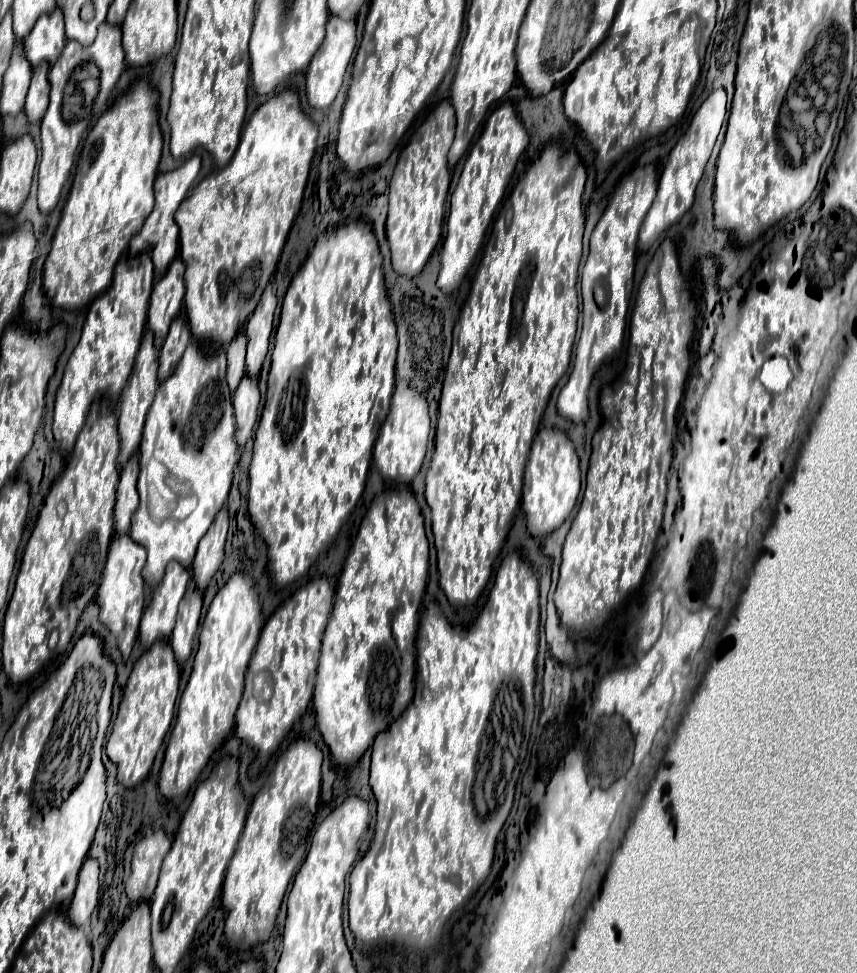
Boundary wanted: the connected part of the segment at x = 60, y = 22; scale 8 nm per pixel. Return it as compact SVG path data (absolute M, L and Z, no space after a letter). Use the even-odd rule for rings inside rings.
M56 8L54 12L40 16L36 26L24 40L24 52L32 66L40 62L54 64L64 44L66 44L64 18L62 18L62 12Z

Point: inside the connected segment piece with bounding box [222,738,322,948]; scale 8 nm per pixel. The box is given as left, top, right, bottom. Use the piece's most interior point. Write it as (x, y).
(275, 838)

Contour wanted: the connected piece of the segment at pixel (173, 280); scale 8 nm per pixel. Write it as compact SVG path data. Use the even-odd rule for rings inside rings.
M176 258L166 274L154 284L150 296L150 310L148 310L148 328L156 336L156 346L160 348L164 336L168 334L170 322L180 312L184 298L184 264Z

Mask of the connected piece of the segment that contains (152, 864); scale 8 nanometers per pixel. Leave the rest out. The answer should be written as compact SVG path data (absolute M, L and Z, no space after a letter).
M162 828L154 830L140 842L136 842L134 856L132 856L132 874L126 882L126 894L132 904L146 902L152 898L156 888L160 864L168 854L172 840L166 836Z

